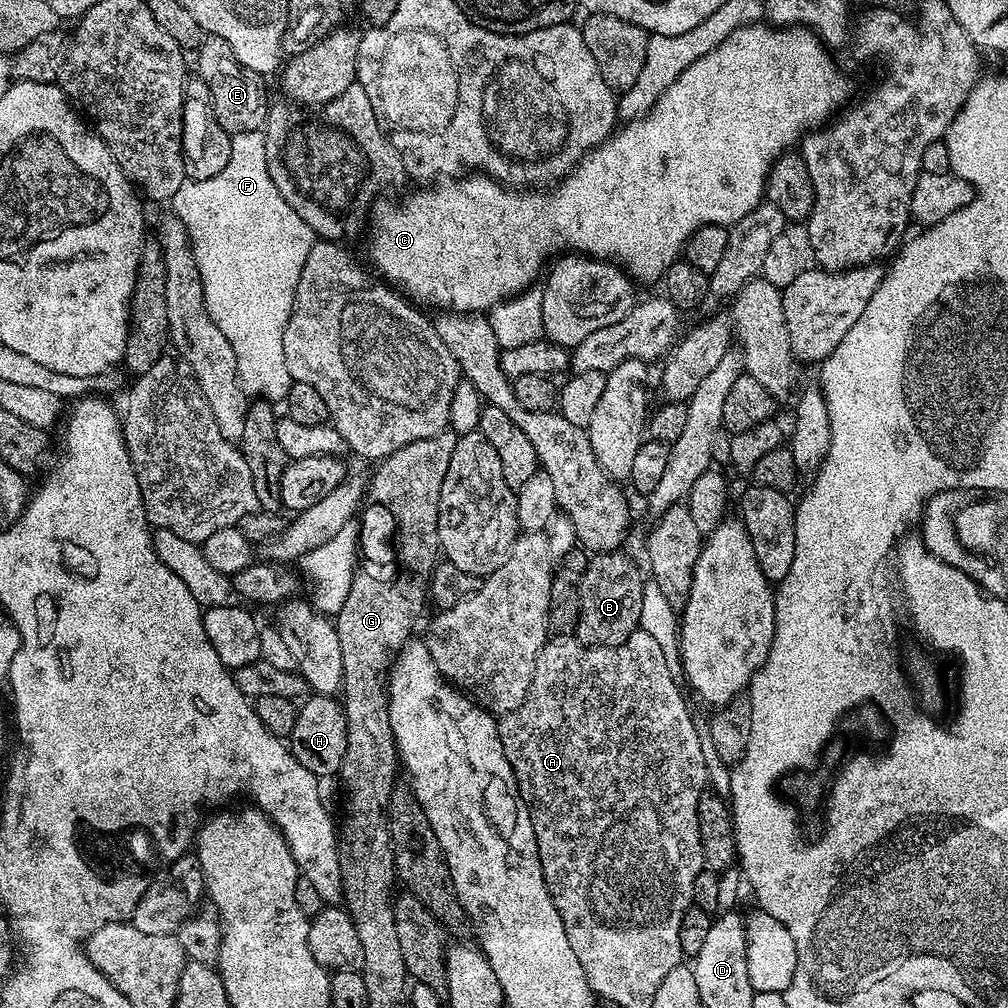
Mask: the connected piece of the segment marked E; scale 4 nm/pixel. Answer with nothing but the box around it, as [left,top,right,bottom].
[195,35,270,134]

